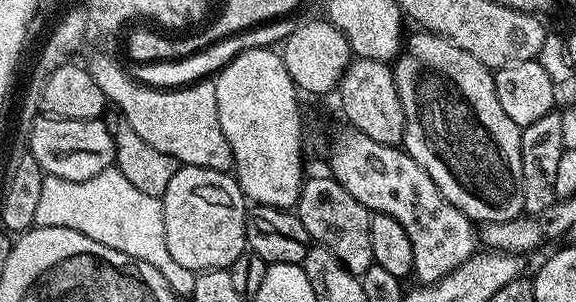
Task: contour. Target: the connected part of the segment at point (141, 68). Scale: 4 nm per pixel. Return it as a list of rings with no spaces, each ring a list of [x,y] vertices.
[[[291,17],[278,18],[272,22],[266,22],[251,30],[244,30],[238,34],[231,34],[211,45],[207,45],[197,52],[167,61],[154,61],[152,63],[135,63],[130,66],[131,76],[140,84],[150,85],[152,88],[180,88],[186,84],[192,84],[203,78],[212,76],[223,69],[224,66],[247,49],[270,48],[285,41],[296,29],[298,22]]]

